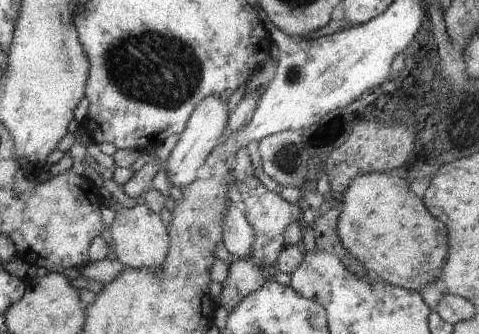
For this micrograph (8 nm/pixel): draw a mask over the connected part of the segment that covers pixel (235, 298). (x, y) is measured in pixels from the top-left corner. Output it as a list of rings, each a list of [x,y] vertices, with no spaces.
[[[250,258],[228,267],[227,278],[222,283],[218,306],[224,307],[228,314],[235,311],[244,297],[258,291],[270,276]]]

